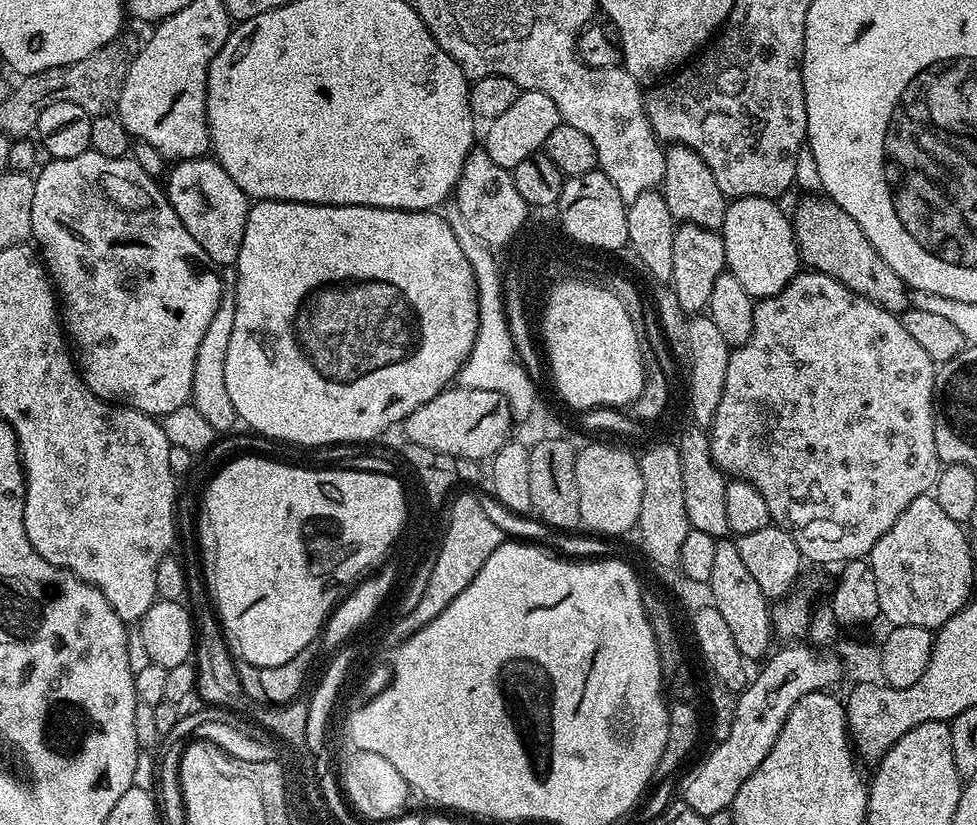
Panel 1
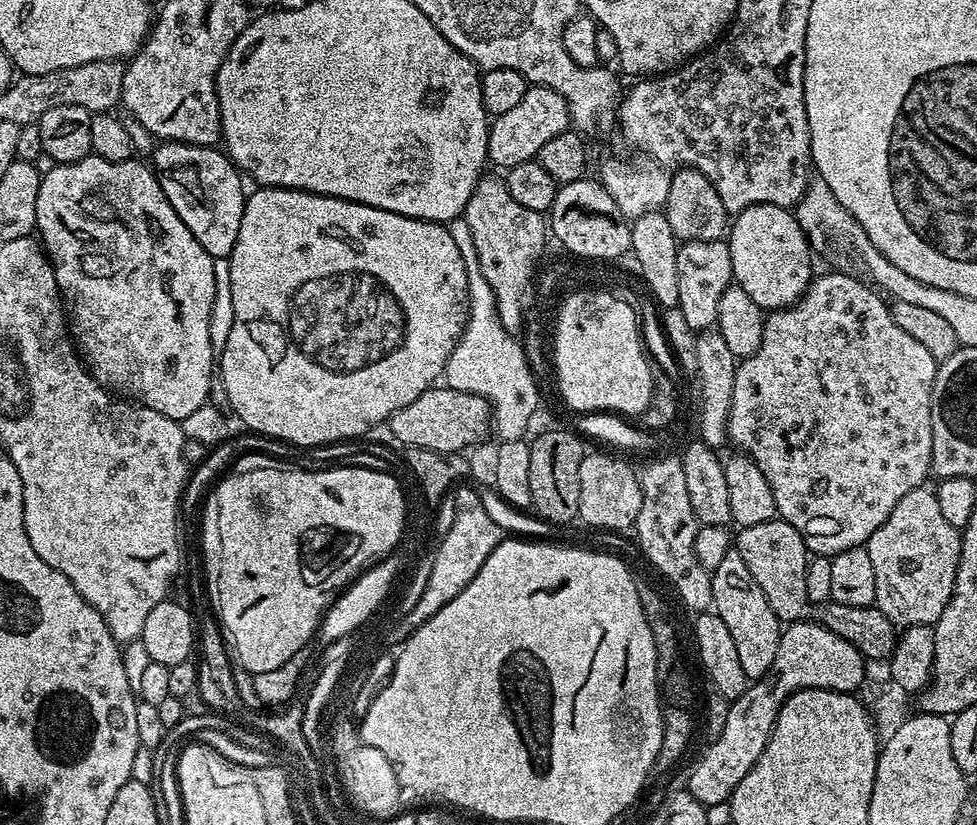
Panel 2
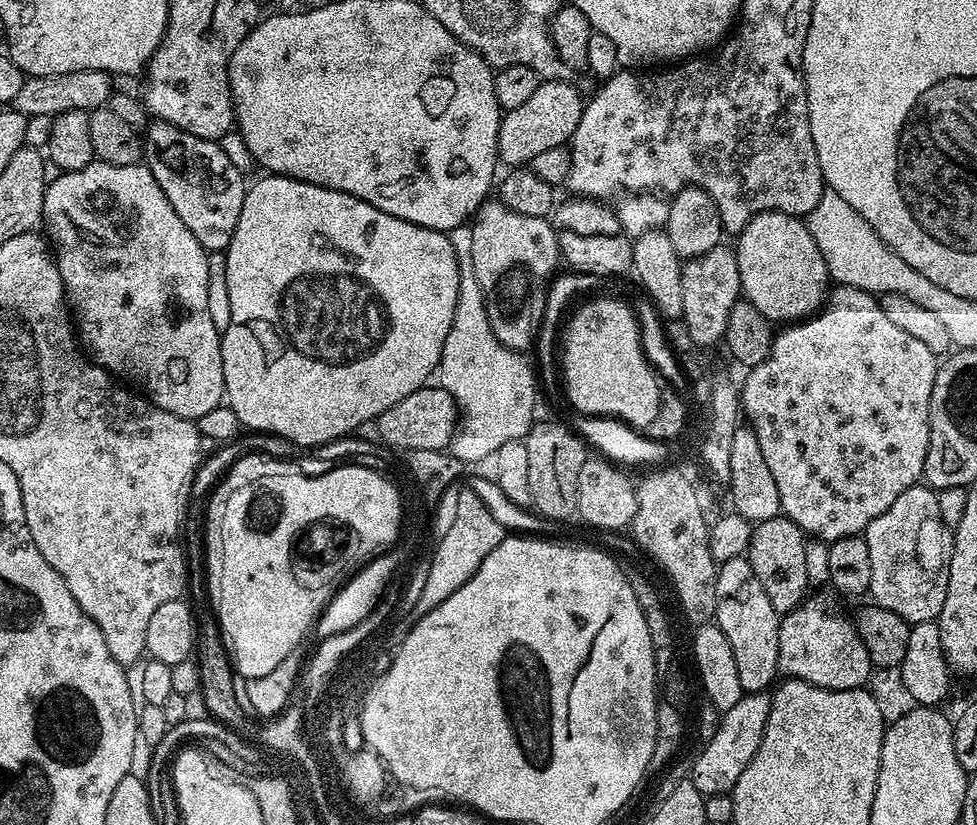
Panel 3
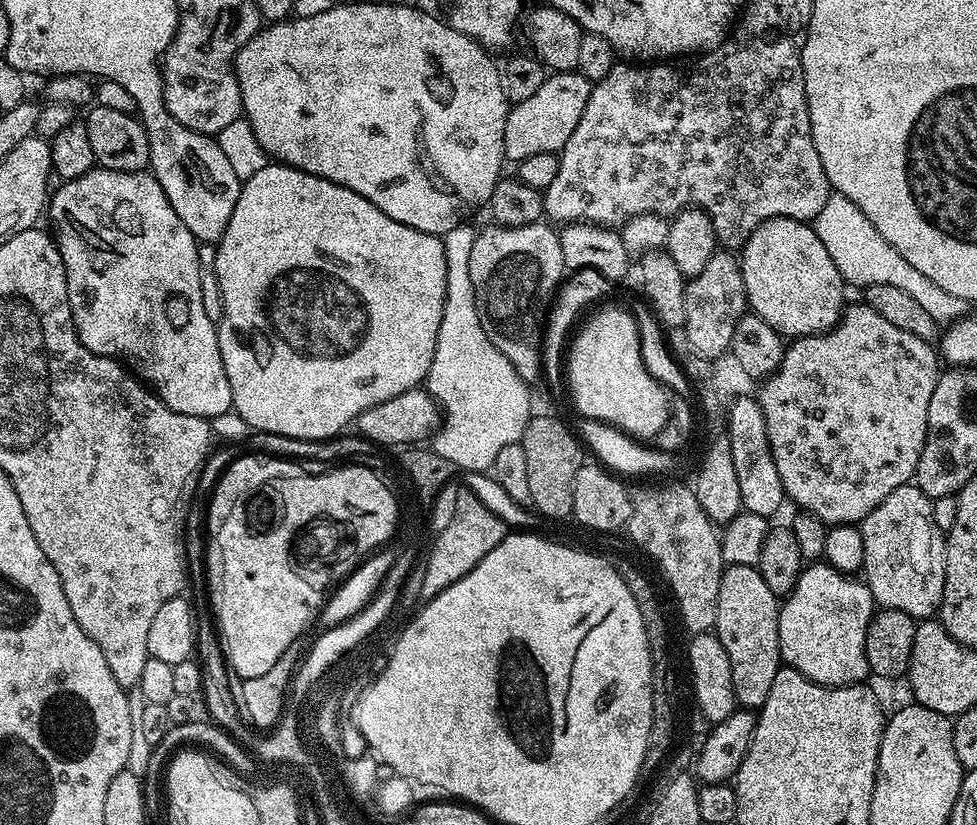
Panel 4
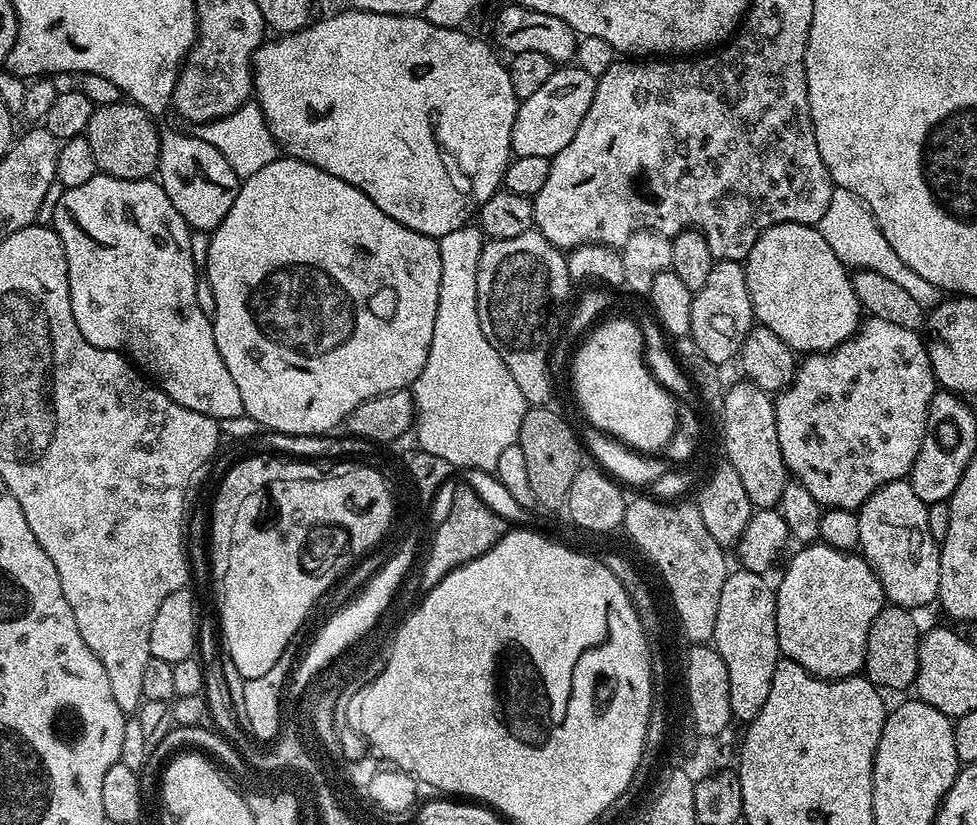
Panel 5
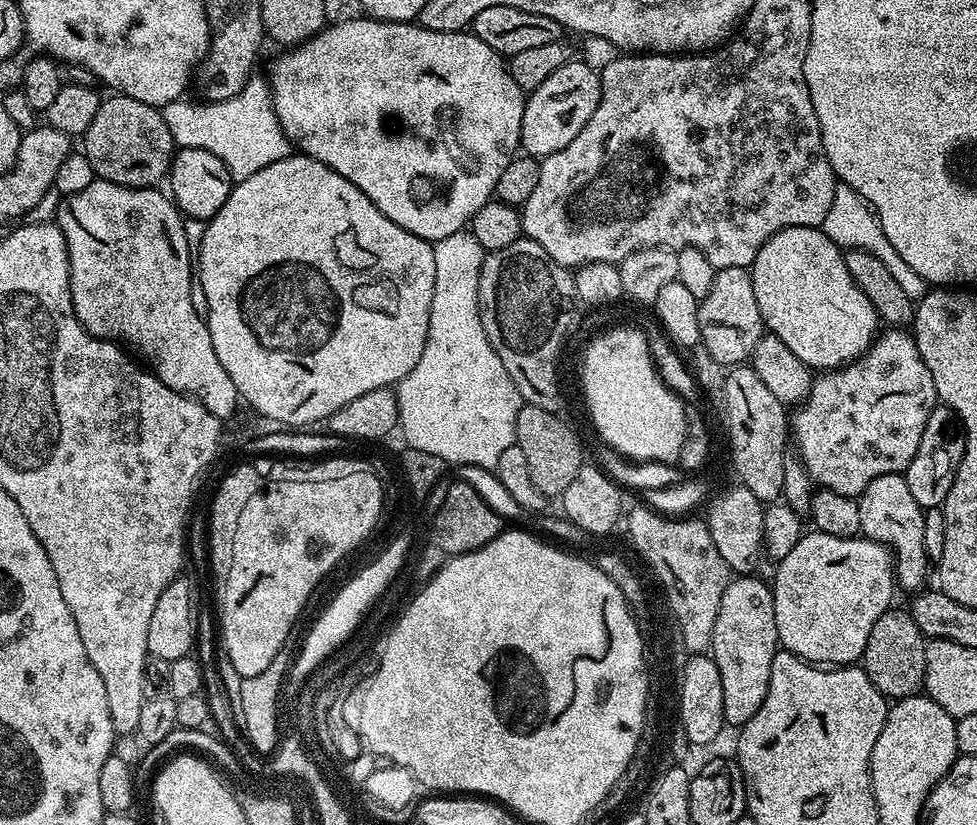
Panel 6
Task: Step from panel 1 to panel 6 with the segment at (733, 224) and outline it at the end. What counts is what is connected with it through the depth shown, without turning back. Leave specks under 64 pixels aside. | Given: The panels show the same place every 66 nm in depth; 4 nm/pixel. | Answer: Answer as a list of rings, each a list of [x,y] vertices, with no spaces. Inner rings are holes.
[[[784,228],[778,234],[774,234],[758,250],[758,258],[754,258],[750,271],[754,282],[754,298],[758,298],[758,310],[764,319],[765,329],[771,335],[782,338],[782,342],[786,342],[786,346],[790,346],[790,351],[798,354],[798,358],[802,358],[802,362],[808,368],[813,370],[842,368],[844,365],[858,359],[876,339],[878,335],[878,327],[876,328],[878,317],[874,306],[870,306],[870,298],[866,298],[866,294],[862,294],[862,290],[858,290],[854,278],[850,278],[850,270],[846,270],[844,252],[834,242],[830,242],[830,238],[820,228]]]

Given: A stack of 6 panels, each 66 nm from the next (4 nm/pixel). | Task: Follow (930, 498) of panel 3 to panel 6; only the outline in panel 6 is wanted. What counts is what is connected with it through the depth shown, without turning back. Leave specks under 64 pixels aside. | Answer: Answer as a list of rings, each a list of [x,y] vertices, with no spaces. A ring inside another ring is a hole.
[[[882,474],[862,490],[858,497],[860,505],[860,530],[869,540],[885,544],[894,557],[896,583],[901,589],[920,590],[925,587],[924,579],[928,576],[930,561],[926,554],[926,546],[922,542],[922,526],[924,525],[924,509],[914,502],[910,494],[910,486],[906,486],[903,475]]]

